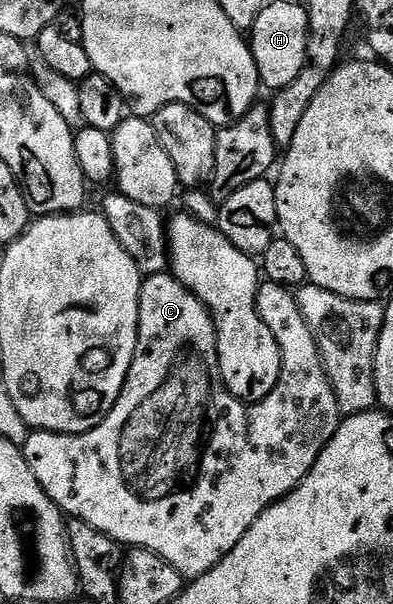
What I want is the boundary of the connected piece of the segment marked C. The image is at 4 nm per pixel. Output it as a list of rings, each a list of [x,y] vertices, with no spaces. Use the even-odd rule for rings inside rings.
[[[170,272],[148,274],[143,279],[139,297],[137,348],[117,404],[113,404],[113,408],[107,413],[105,420],[101,420],[101,424],[97,424],[97,428],[93,428],[89,432],[54,434],[48,430],[37,430],[28,433],[23,445],[23,455],[25,460],[29,460],[29,468],[33,468],[33,476],[37,476],[41,488],[45,488],[47,495],[55,501],[56,506],[63,511],[64,515],[80,518],[85,524],[97,528],[97,532],[105,532],[105,536],[109,536],[114,542],[120,543],[124,547],[148,550],[161,556],[166,562],[173,564],[173,568],[177,568],[177,572],[185,580],[194,580],[205,576],[214,566],[221,564],[221,560],[225,556],[229,556],[229,552],[233,552],[233,548],[237,548],[237,540],[241,540],[241,536],[245,536],[245,532],[249,532],[249,528],[253,528],[257,516],[261,516],[261,512],[265,512],[265,508],[269,508],[274,502],[280,502],[286,494],[297,488],[297,484],[301,484],[301,480],[305,480],[305,476],[313,468],[317,456],[321,456],[325,444],[329,444],[329,440],[337,432],[341,421],[337,396],[333,392],[331,381],[327,379],[327,373],[323,367],[317,344],[313,340],[313,334],[309,332],[309,326],[305,324],[305,318],[301,316],[301,308],[297,308],[294,293],[286,286],[264,281],[260,285],[259,295],[255,302],[259,306],[261,320],[269,328],[269,332],[273,332],[280,350],[283,351],[281,376],[277,380],[273,392],[261,399],[260,402],[248,404],[239,398],[234,398],[222,384],[216,384],[212,388],[211,394],[198,394],[195,390],[163,390],[178,362],[191,362],[194,358],[200,358],[203,362],[214,363],[216,361],[215,321],[211,318],[206,306],[201,304],[201,300],[197,300],[197,296],[193,296],[193,292],[185,289],[175,279],[174,274]]]

